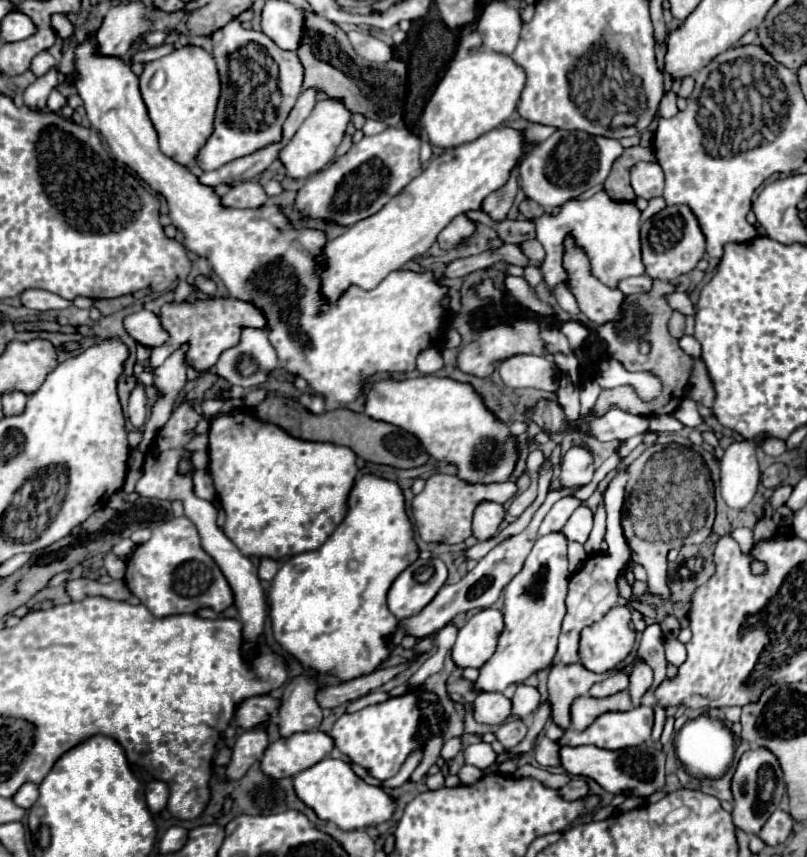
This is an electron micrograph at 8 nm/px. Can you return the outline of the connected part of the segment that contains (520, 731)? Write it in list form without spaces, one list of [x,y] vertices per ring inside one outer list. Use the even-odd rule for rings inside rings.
[[[510,719],[498,727],[496,739],[504,745],[506,751],[510,751],[512,747],[516,747],[524,739],[526,731],[528,731],[528,727],[522,719]]]

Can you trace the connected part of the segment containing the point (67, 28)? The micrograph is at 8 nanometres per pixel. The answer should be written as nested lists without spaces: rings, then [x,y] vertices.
[[[54,13],[50,17],[50,23],[52,23],[54,31],[58,33],[58,37],[70,37],[72,35],[72,23],[68,21],[68,17],[64,13]]]

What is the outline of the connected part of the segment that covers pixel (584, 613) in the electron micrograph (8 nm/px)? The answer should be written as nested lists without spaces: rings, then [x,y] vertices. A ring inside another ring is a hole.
[[[624,465],[616,471],[614,479],[608,483],[608,487],[604,491],[604,507],[606,507],[606,515],[608,515],[604,541],[608,543],[608,549],[604,553],[590,555],[586,559],[586,563],[580,567],[580,571],[576,571],[570,577],[570,589],[568,589],[568,597],[566,597],[568,613],[562,621],[562,633],[558,639],[558,653],[556,653],[558,663],[576,663],[578,661],[580,631],[586,625],[600,621],[612,607],[618,605],[618,597],[620,597],[618,577],[622,577],[634,569],[634,561],[630,557],[630,545],[622,533],[622,507],[624,507],[626,483],[628,483],[628,467]]]

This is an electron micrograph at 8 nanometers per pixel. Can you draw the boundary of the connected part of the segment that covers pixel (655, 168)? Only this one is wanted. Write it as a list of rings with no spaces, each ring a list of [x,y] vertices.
[[[640,161],[630,169],[632,175],[632,189],[642,199],[654,199],[662,195],[664,187],[664,173],[658,163]]]

